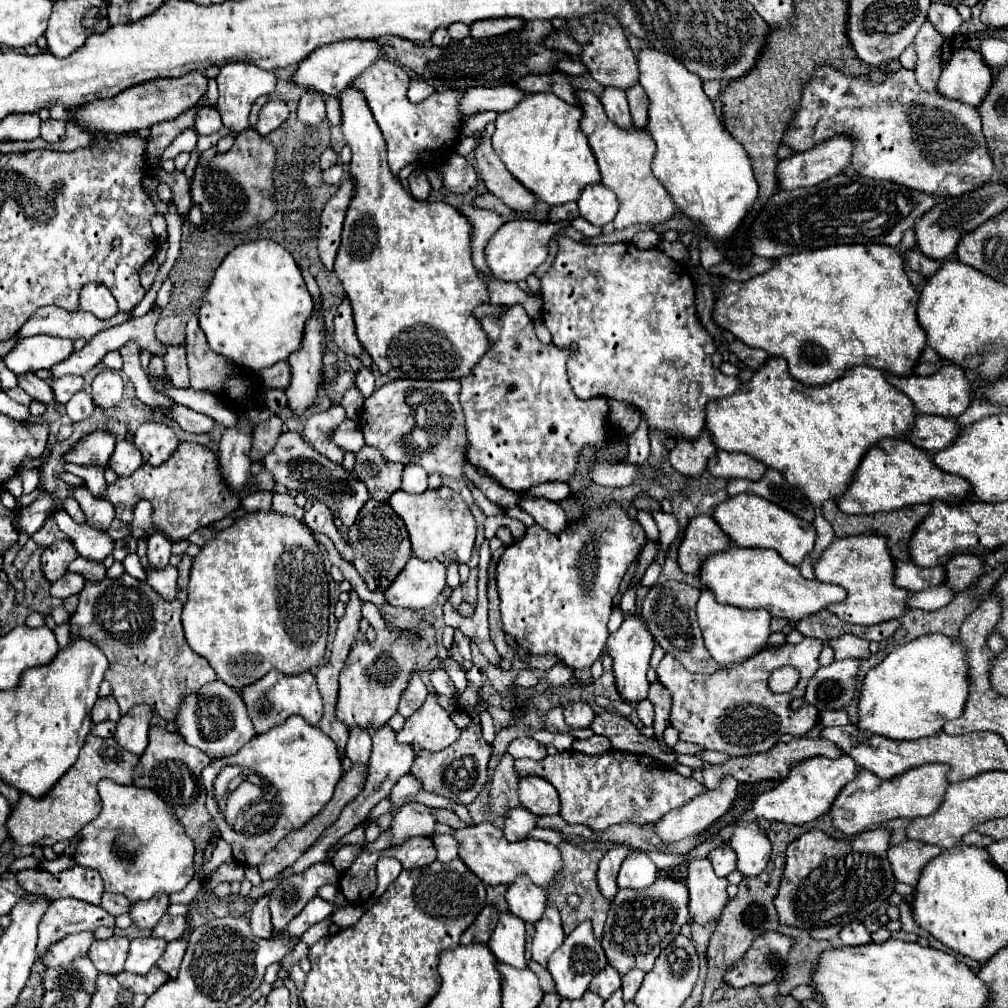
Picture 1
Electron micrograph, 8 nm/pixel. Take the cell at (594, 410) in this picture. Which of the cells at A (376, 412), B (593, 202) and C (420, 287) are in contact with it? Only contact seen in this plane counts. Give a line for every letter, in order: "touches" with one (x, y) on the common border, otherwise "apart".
A: touches (464, 418)
B: apart
C: touches (485, 351)

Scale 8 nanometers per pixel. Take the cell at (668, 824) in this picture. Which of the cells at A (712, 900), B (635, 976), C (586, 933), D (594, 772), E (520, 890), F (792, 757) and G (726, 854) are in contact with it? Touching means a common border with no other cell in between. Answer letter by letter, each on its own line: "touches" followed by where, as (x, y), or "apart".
A: apart
B: apart
C: apart
D: touches (679, 807)
E: apart
F: touches (721, 779)
G: apart

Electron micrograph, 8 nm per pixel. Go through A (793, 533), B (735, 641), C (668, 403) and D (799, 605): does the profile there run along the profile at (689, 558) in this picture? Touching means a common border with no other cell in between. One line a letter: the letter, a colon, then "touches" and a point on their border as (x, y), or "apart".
A: touches (721, 529)
B: apart
C: apart
D: touches (711, 554)

